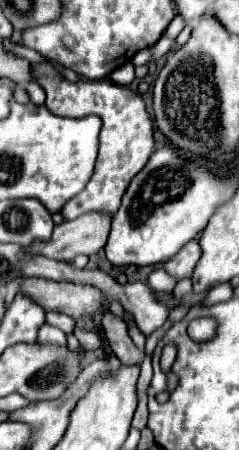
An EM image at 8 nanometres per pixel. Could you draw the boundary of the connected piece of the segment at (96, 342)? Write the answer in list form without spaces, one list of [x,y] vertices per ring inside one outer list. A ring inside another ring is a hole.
[[[75,327],[73,333],[79,340],[81,349],[84,352],[95,350],[102,345],[103,337],[97,332],[82,331]]]

